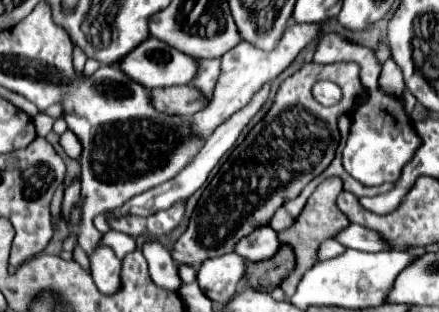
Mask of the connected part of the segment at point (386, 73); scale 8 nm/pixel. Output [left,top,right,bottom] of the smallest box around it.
[379,58,405,94]

